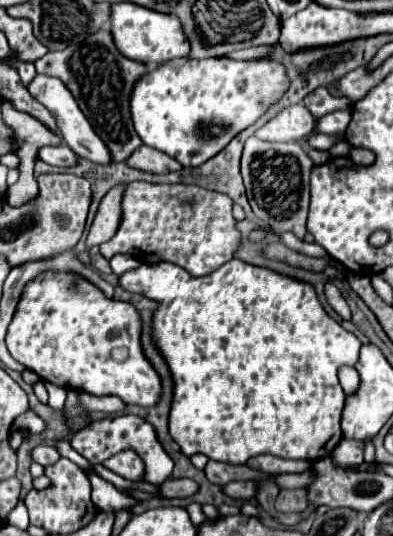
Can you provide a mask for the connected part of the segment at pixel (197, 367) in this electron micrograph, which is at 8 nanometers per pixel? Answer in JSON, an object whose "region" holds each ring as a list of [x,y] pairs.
{"region":[[[232,259],[232,261],[224,263],[216,273],[210,273],[210,275],[204,275],[204,277],[192,277],[182,267],[178,267],[174,263],[166,263],[166,261],[152,263],[152,265],[144,263],[138,269],[122,273],[118,277],[118,283],[120,283],[122,289],[126,289],[130,293],[140,293],[140,295],[146,295],[146,297],[160,303],[160,307],[156,309],[156,345],[158,345],[160,353],[164,355],[164,359],[168,361],[168,367],[170,367],[172,377],[174,377],[174,401],[172,401],[172,411],[170,411],[170,435],[182,447],[184,455],[190,457],[194,453],[204,453],[214,461],[244,465],[250,457],[256,457],[260,453],[270,453],[270,455],[284,457],[284,459],[316,461],[316,459],[328,457],[336,449],[336,445],[342,439],[340,415],[342,415],[342,407],[344,407],[344,401],[346,401],[346,395],[344,395],[344,391],[340,387],[340,381],[338,381],[338,369],[344,367],[344,365],[354,367],[358,363],[362,343],[354,333],[346,331],[340,323],[336,323],[324,311],[324,307],[318,301],[316,289],[310,283],[296,281],[294,277],[286,277],[282,273],[276,273],[274,269],[268,269],[268,267],[250,265],[250,263],[242,261],[242,259]]]}

